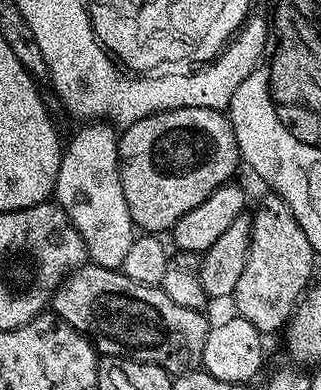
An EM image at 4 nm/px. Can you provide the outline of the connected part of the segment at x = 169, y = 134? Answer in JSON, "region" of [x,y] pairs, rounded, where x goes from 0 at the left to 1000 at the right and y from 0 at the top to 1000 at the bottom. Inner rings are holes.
{"region":[[[620,274],[489,285],[389,328],[368,359],[368,413],[399,546],[411,546],[421,585],[455,597],[526,595],[573,546],[598,546],[623,515],[648,515],[673,485],[707,477],[748,431],[741,374],[713,303],[688,285]]]}

